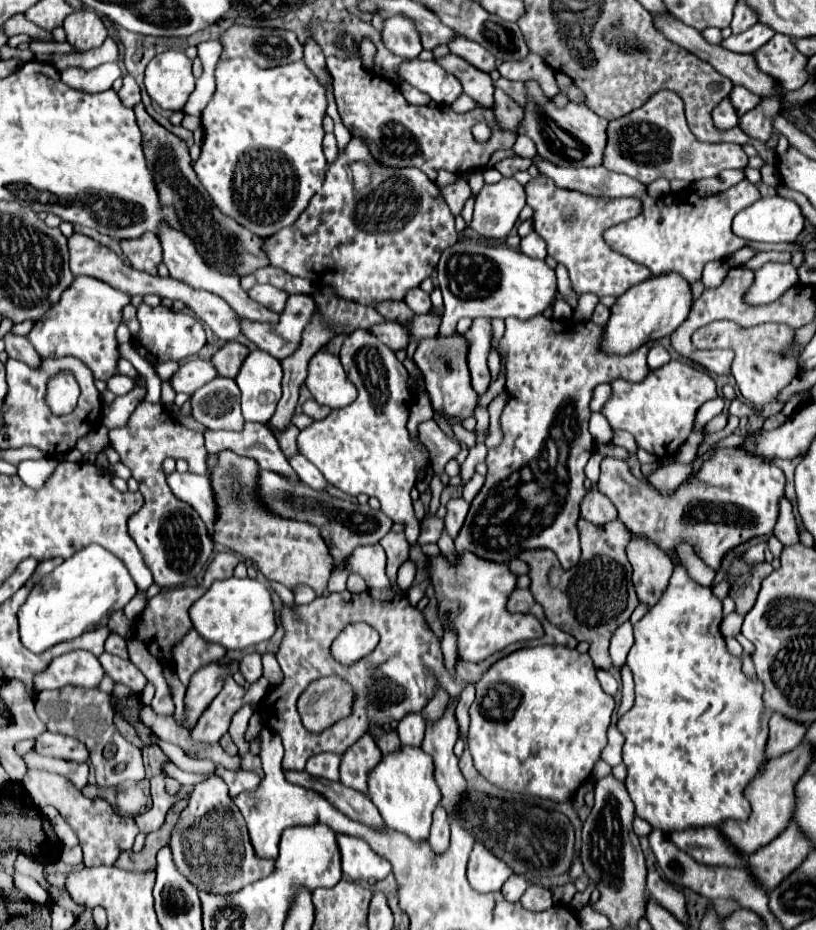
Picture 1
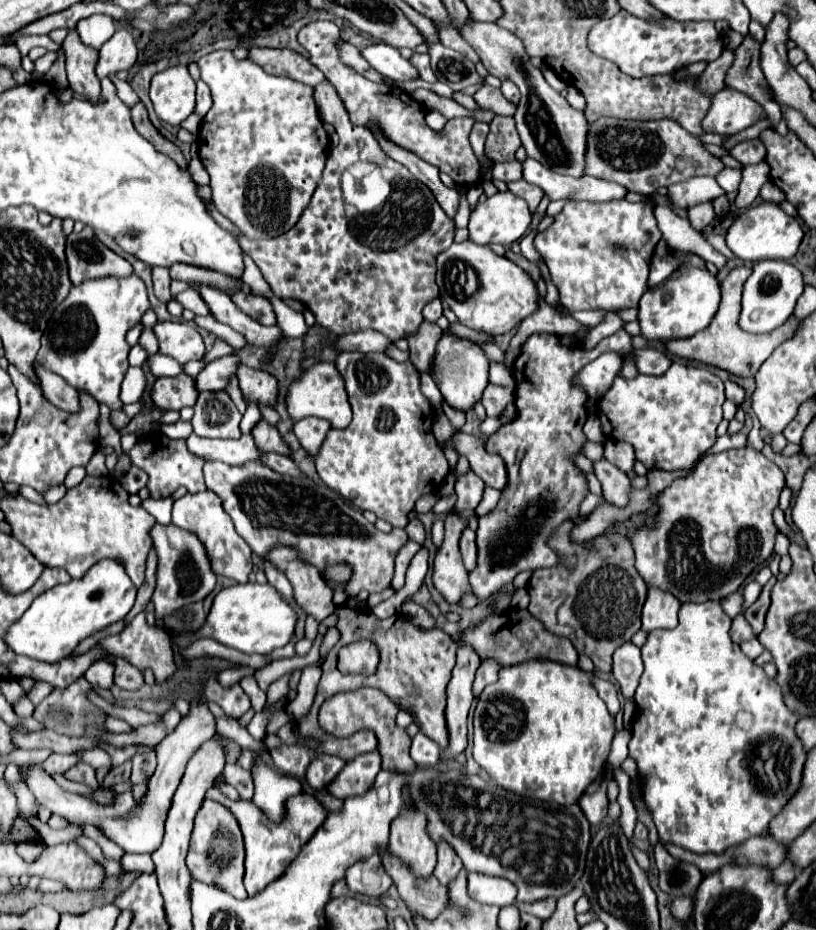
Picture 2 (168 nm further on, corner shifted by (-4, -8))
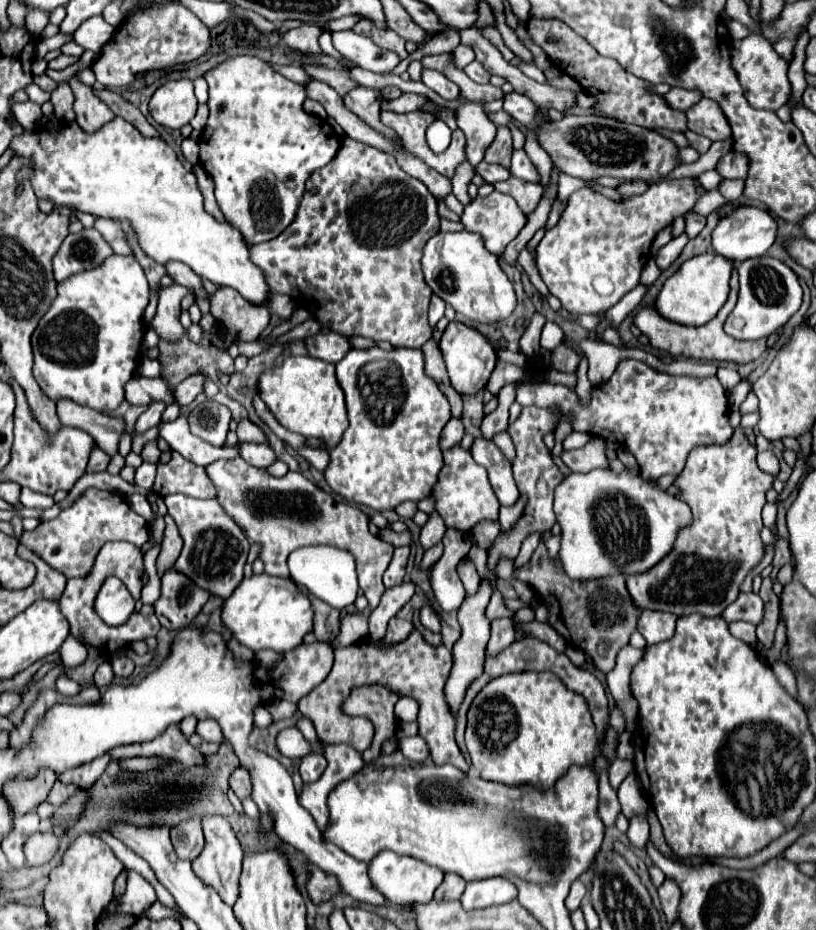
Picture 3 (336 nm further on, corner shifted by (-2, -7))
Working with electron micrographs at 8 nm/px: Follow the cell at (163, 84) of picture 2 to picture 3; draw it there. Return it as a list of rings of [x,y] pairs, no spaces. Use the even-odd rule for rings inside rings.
[[[173,80],[163,84],[149,102],[149,112],[153,120],[165,128],[179,130],[189,124],[197,112],[197,98],[193,94],[191,80]]]

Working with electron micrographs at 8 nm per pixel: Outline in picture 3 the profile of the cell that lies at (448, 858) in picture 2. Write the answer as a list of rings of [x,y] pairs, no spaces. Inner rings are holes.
[[[445,874],[443,884],[435,892],[435,900],[459,900],[463,892],[465,892],[465,880],[461,880],[461,876]]]

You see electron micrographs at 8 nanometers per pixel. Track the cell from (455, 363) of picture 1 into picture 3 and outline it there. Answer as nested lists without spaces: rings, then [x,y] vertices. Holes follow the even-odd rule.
[[[449,322],[441,336],[439,348],[443,352],[443,360],[447,364],[451,384],[459,394],[475,394],[485,388],[485,384],[495,368],[497,354],[493,350],[493,346],[489,344],[489,340],[481,332],[477,332],[471,326],[465,326],[461,322]]]

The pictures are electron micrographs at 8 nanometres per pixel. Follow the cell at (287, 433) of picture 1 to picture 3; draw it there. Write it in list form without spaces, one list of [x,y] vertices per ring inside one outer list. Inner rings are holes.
[[[247,418],[237,424],[237,438],[239,442],[265,442],[265,434]]]

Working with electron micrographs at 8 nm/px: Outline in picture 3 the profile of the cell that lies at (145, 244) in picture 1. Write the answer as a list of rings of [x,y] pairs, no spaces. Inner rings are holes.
[[[171,284],[159,292],[159,306],[151,320],[151,328],[159,334],[161,340],[175,344],[183,338],[185,330],[179,322],[179,314],[181,314],[179,304],[187,294],[193,294],[193,292],[179,284]]]

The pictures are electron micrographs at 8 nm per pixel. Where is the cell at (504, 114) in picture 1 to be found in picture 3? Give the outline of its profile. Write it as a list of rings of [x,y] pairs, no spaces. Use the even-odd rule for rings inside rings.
[[[499,126],[499,128],[497,128],[497,136],[495,136],[493,144],[491,144],[491,146],[487,148],[487,152],[485,152],[485,162],[501,164],[501,166],[509,168],[511,152],[513,152],[511,132],[509,132],[509,128],[507,128],[507,126]]]

